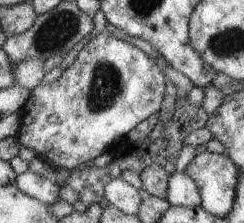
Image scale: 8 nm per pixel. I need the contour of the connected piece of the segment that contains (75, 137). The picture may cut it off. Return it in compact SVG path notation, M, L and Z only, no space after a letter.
M110 28L92 37L76 61L62 73L62 77L48 85L38 85L20 113L20 130L16 135L21 145L36 151L55 169L72 170L100 155L110 153L113 142L126 140L127 134L151 115L159 113L164 101L167 78L149 50L130 39L119 39Z

